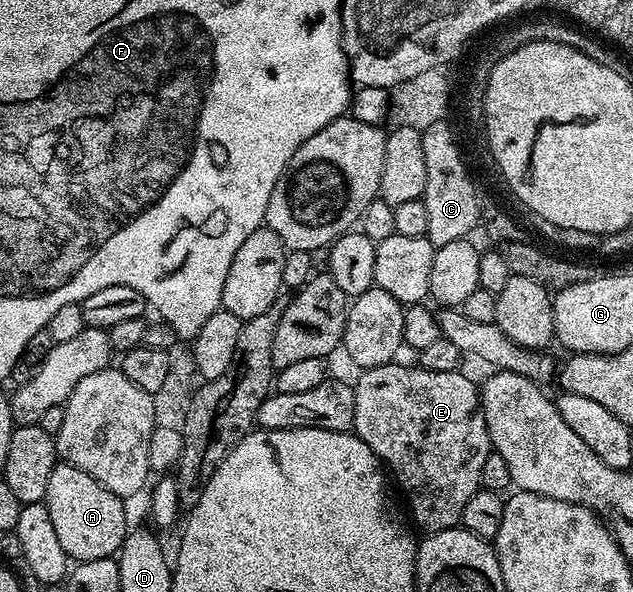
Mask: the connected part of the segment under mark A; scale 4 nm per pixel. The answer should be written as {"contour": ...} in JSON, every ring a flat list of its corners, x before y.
{"contour":[[56,464,53,468,53,476,49,476,49,488,45,505,49,517,53,519,53,528,57,531,61,548,65,548,68,559,76,563,89,560,101,560,102,558,115,558,119,549,123,547,123,541,127,539,129,523,127,523,127,510,124,499,119,498,109,488,102,486,89,472,81,472,81,468,66,464]]}

